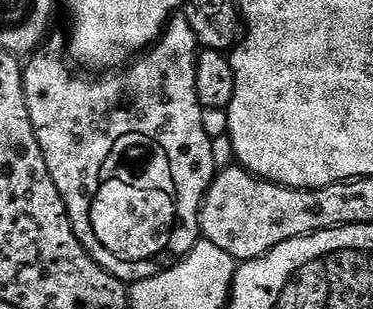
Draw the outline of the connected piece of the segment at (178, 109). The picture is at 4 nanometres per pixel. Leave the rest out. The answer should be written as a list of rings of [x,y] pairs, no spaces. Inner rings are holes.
[[[174,16],[170,18],[161,37],[144,51],[136,60],[130,61],[124,68],[118,68],[112,72],[101,72],[96,76],[90,76],[85,72],[72,74],[70,59],[67,57],[67,42],[64,37],[50,37],[44,43],[43,48],[38,49],[24,63],[25,72],[25,99],[27,100],[33,127],[37,129],[39,148],[47,160],[47,172],[51,172],[51,180],[59,188],[61,198],[71,220],[71,228],[83,244],[93,261],[99,263],[104,270],[111,272],[119,281],[132,284],[142,282],[151,276],[170,270],[176,262],[181,262],[195,248],[195,244],[202,237],[201,215],[209,190],[213,186],[213,180],[219,173],[217,166],[217,154],[213,151],[213,142],[209,139],[209,130],[205,127],[206,111],[201,105],[197,89],[195,88],[195,76],[197,75],[197,55],[199,43],[195,36],[195,28],[191,28],[188,18]]]

